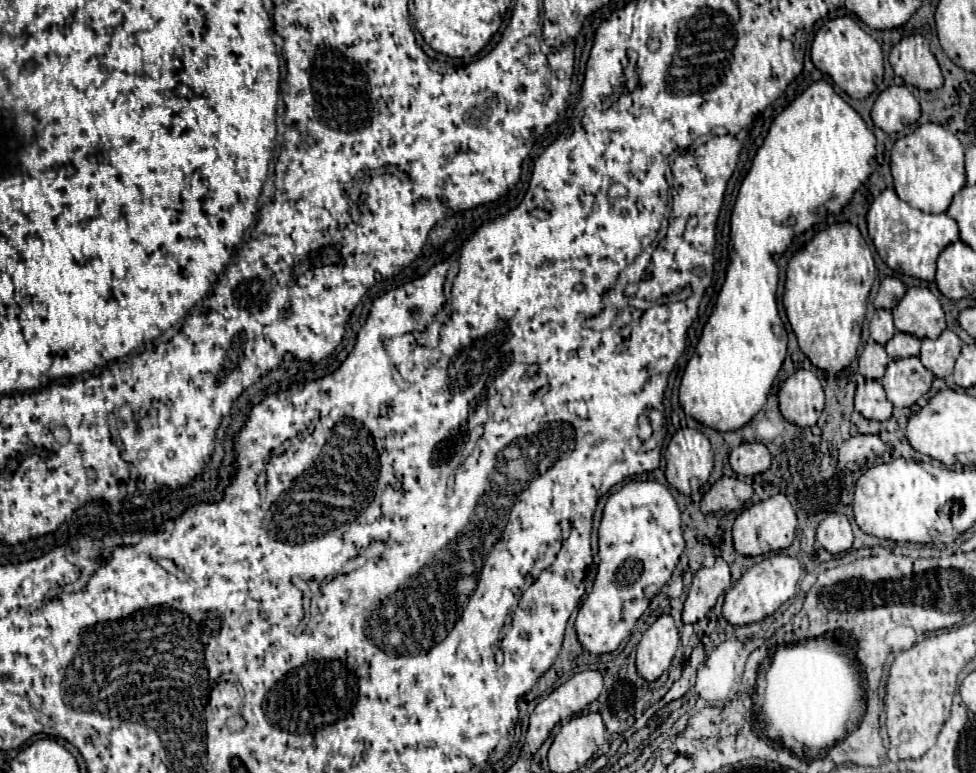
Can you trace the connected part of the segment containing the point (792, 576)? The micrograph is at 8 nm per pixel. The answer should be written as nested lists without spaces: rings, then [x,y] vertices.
[[[772,553],[770,557],[764,557],[760,563],[746,569],[738,583],[726,591],[722,615],[732,625],[748,625],[754,621],[762,621],[766,615],[772,615],[782,603],[786,603],[796,593],[796,583],[800,575],[802,567],[796,557],[790,557],[786,553]]]

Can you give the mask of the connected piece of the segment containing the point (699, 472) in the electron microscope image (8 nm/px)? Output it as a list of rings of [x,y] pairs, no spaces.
[[[678,429],[666,447],[666,479],[680,493],[690,495],[690,479],[696,477],[702,483],[708,481],[712,473],[714,451],[706,435],[696,429]]]

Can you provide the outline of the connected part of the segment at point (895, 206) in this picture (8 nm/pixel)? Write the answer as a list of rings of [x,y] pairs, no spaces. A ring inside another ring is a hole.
[[[894,189],[882,191],[870,205],[870,211],[866,216],[868,234],[878,255],[882,261],[904,275],[912,275],[924,281],[932,281],[936,275],[936,259],[940,251],[958,241],[958,223],[948,217],[946,213],[932,215],[922,213],[920,209],[912,209],[908,203],[904,203]]]

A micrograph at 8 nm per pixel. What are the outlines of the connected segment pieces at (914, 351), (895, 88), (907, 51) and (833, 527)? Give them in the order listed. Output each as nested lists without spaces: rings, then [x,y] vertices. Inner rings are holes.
[[[896,333],[886,345],[886,353],[890,359],[900,359],[900,357],[912,357],[920,353],[920,339],[908,333]]]
[[[892,85],[872,105],[872,121],[886,133],[904,131],[920,117],[920,103],[906,85]]]
[[[922,35],[904,37],[890,51],[890,65],[906,85],[934,91],[942,85],[942,73],[928,41]]]
[[[828,515],[816,531],[816,541],[830,553],[844,553],[852,547],[852,527],[846,515]]]

